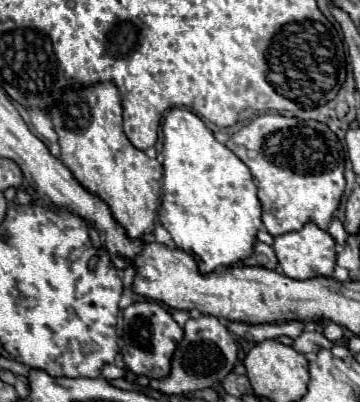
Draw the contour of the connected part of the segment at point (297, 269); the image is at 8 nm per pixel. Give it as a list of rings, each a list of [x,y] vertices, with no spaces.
[[[308,222],[298,232],[288,232],[288,234],[276,236],[272,248],[274,248],[276,256],[278,256],[280,268],[284,270],[284,274],[288,278],[308,280],[308,278],[318,278],[318,276],[330,278],[334,274],[334,266],[336,266],[336,242],[334,242],[334,238],[326,230],[318,228],[312,222]]]

